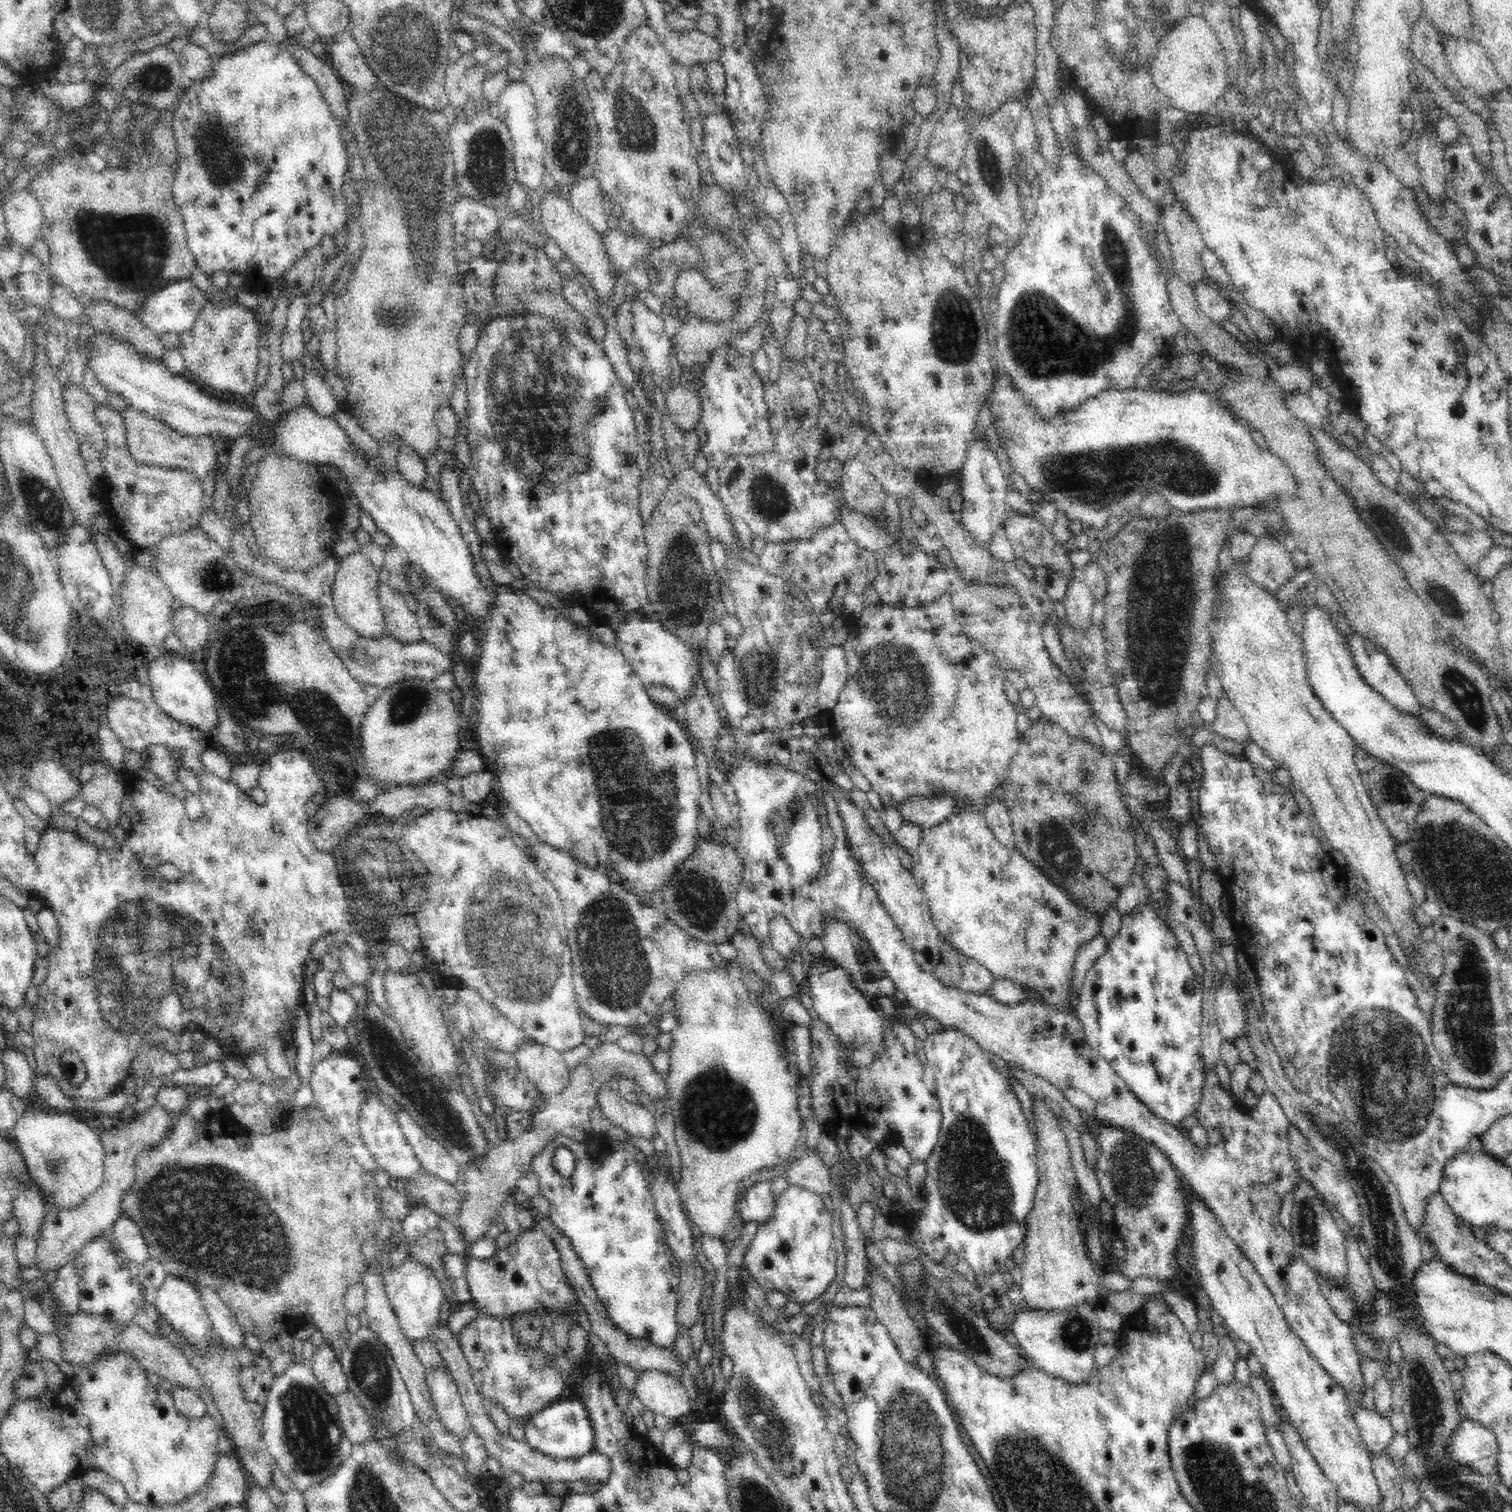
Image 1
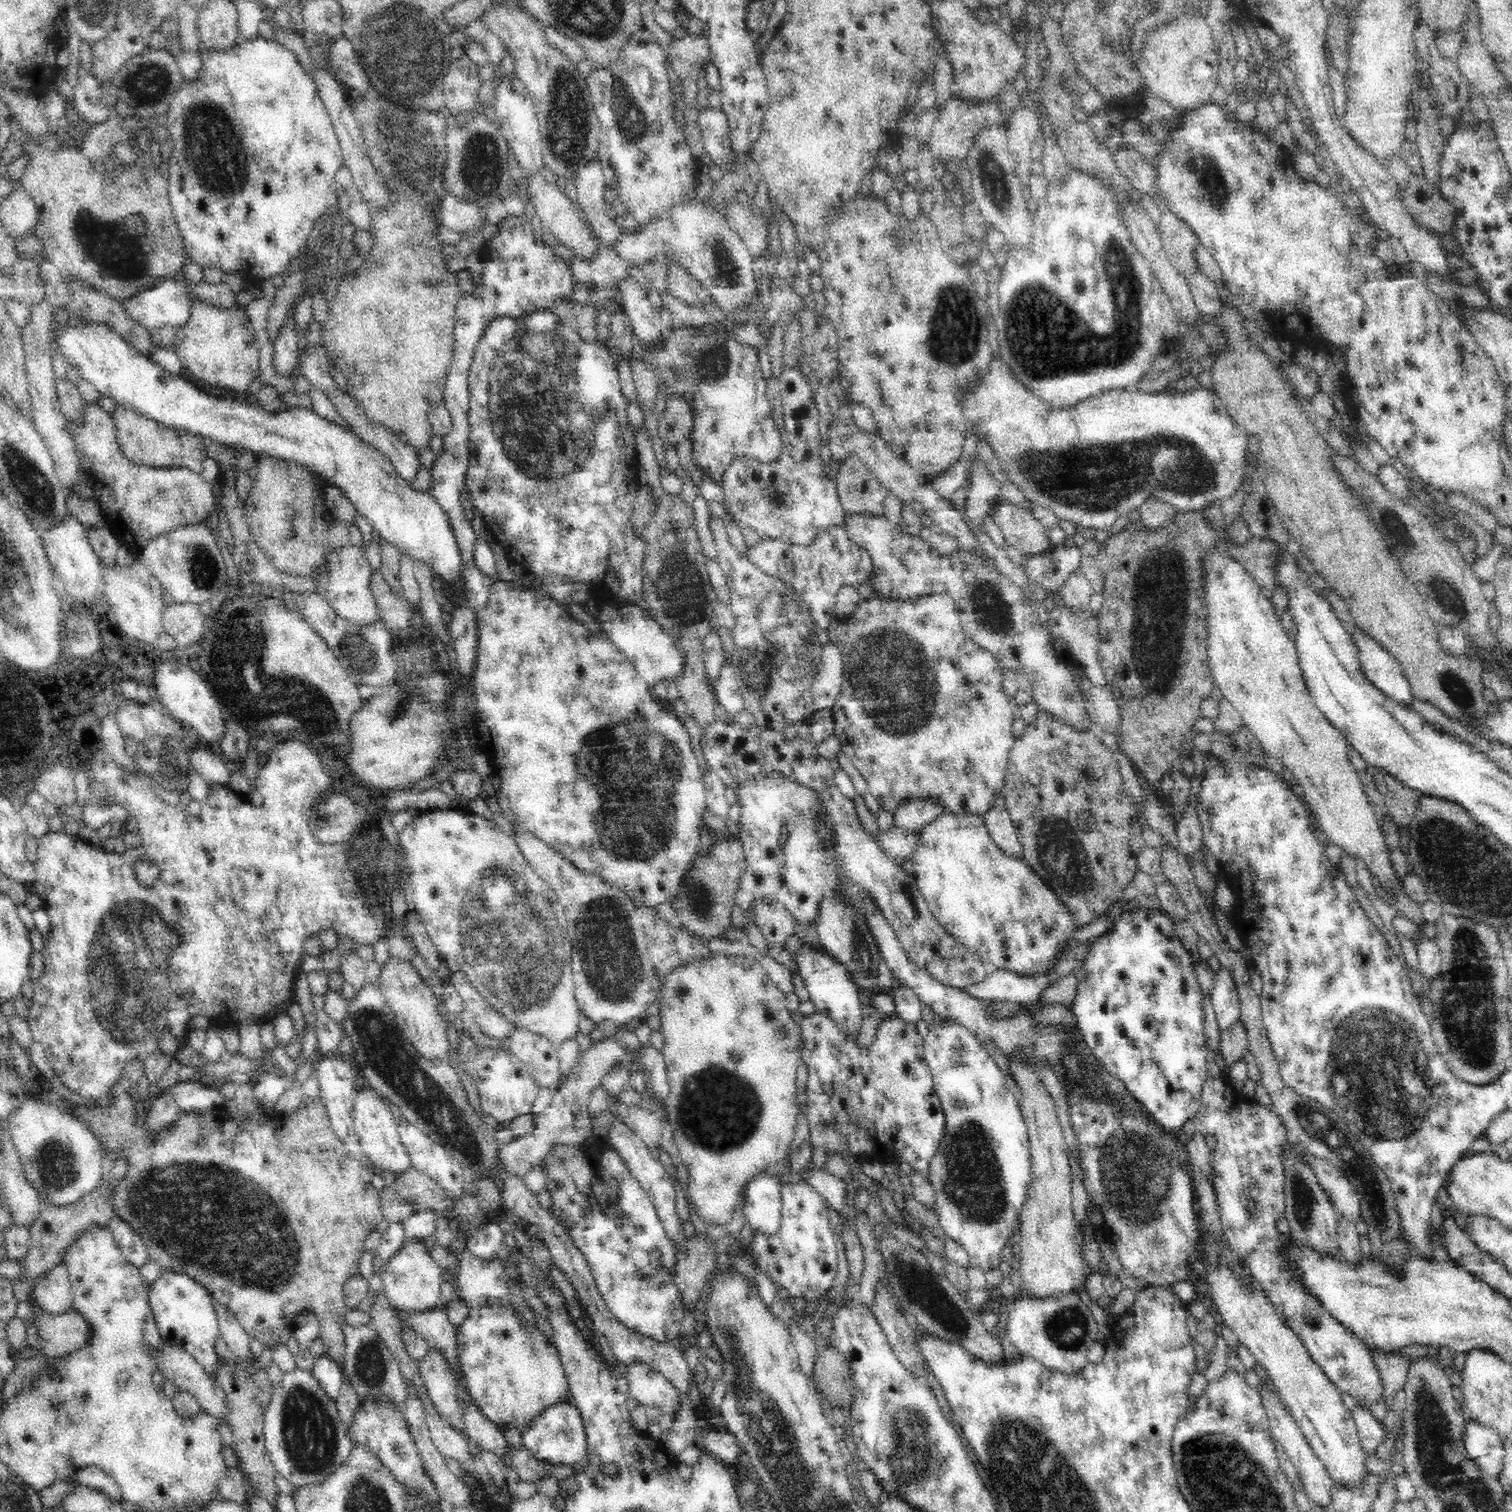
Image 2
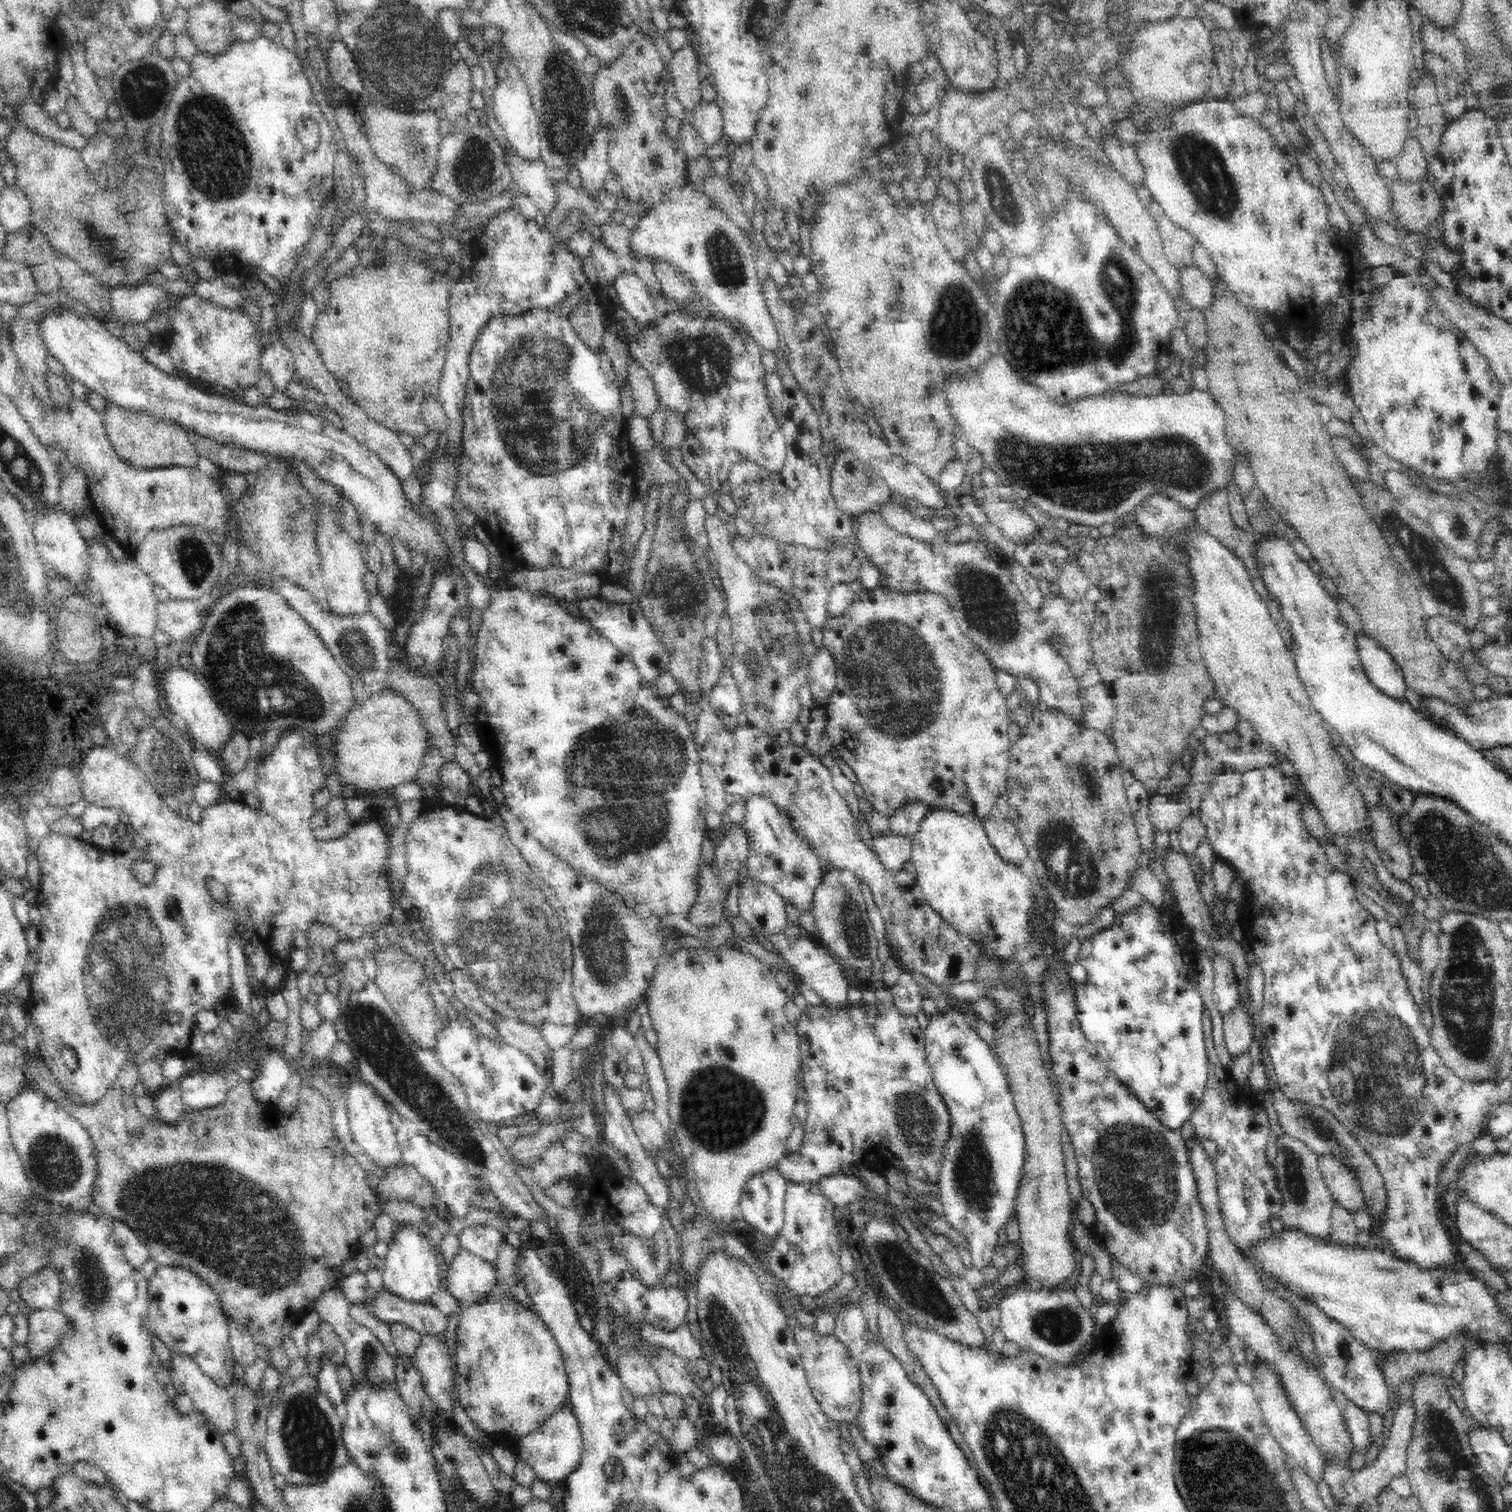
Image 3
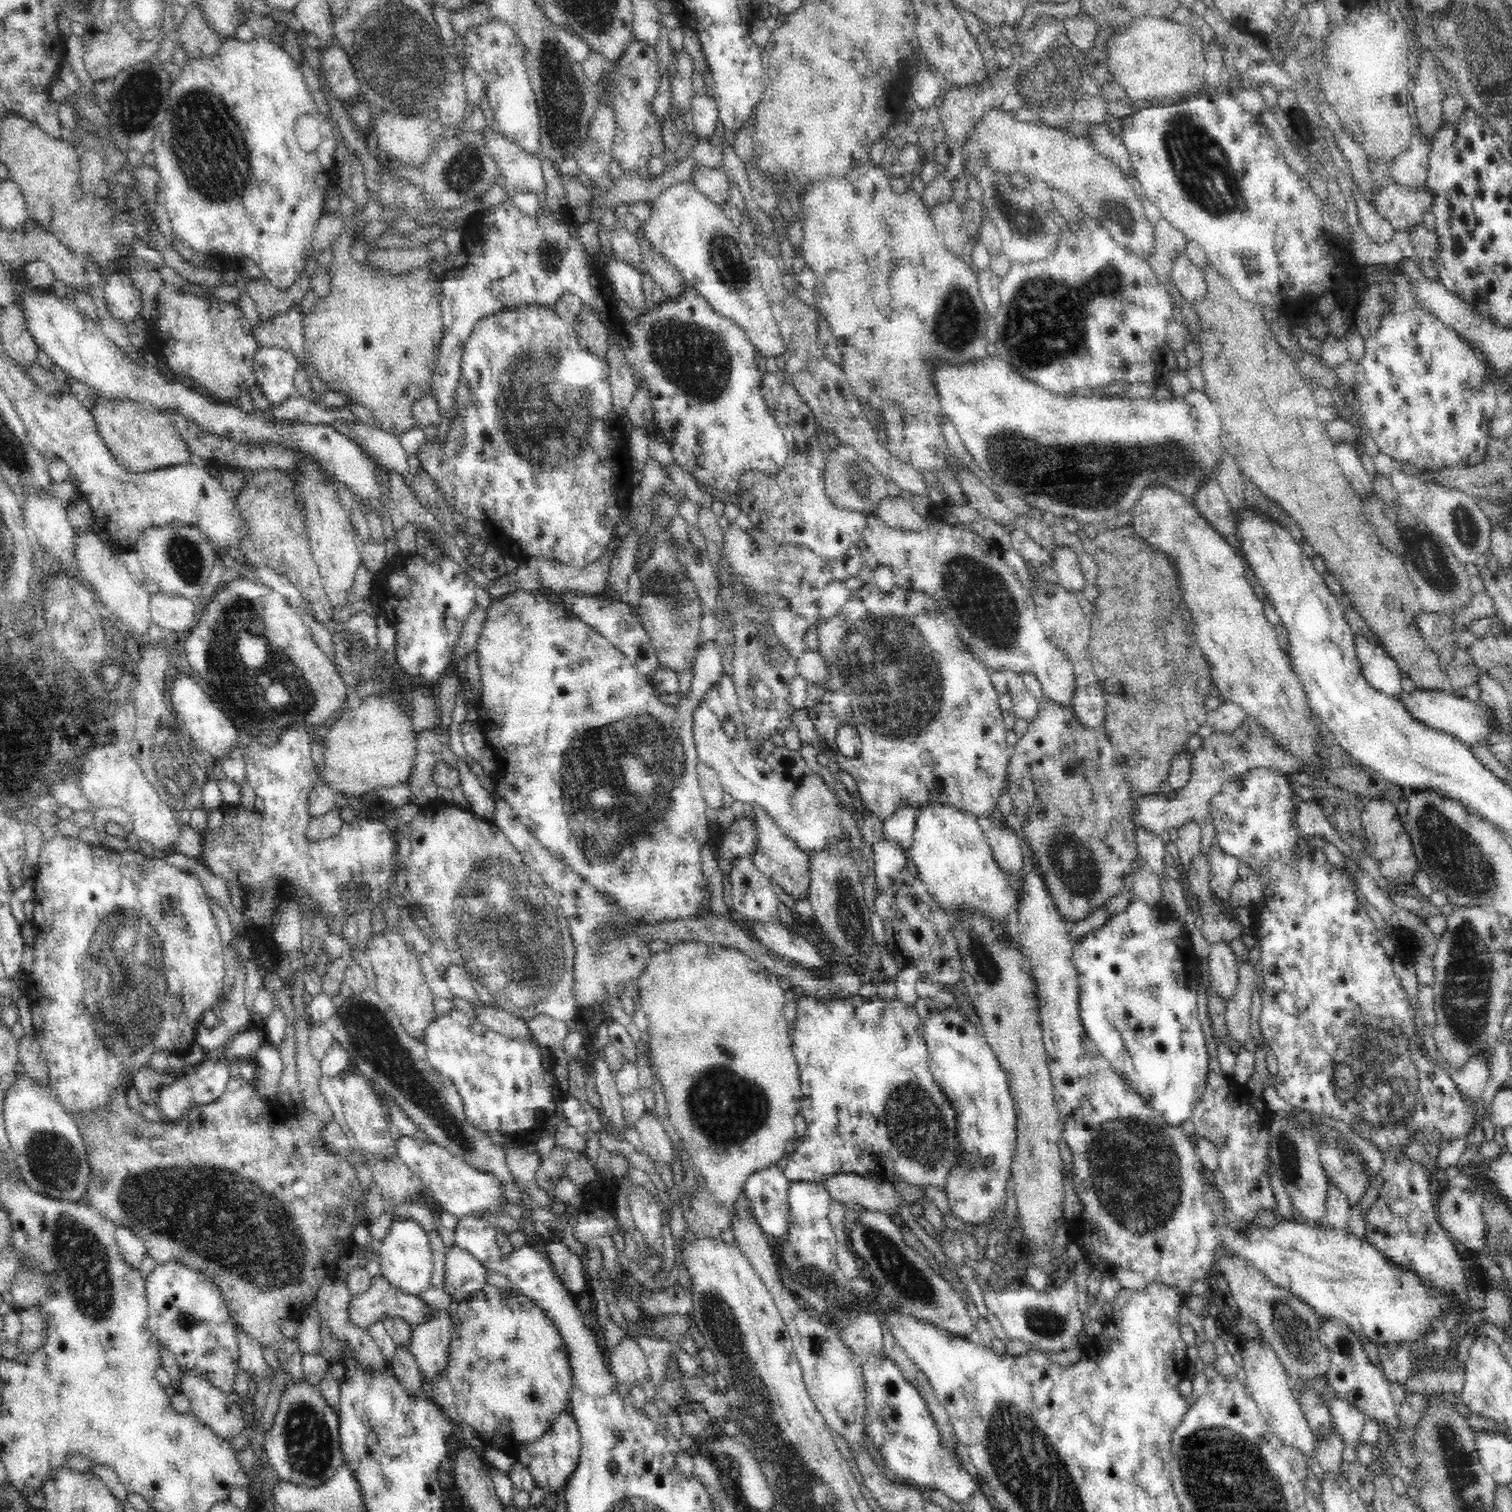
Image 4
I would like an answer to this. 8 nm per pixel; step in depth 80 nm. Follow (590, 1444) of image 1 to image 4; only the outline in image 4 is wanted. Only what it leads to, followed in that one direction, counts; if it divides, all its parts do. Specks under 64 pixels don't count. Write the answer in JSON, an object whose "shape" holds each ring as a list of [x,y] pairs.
{"shape":[[[567,1411],[554,1418],[550,1428],[535,1441],[516,1448],[519,1461],[528,1467],[536,1486],[546,1488],[547,1493],[562,1493],[570,1475],[576,1470],[581,1453],[581,1436],[576,1420]]]}

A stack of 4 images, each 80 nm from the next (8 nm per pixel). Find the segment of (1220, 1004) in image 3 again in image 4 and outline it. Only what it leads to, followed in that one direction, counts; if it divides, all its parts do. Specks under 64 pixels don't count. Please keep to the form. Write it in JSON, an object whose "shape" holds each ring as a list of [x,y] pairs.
{"shape":[[[1215,943],[1211,946],[1207,962],[1210,968],[1209,990],[1228,1005],[1234,999],[1239,982],[1238,961],[1226,944]]]}

